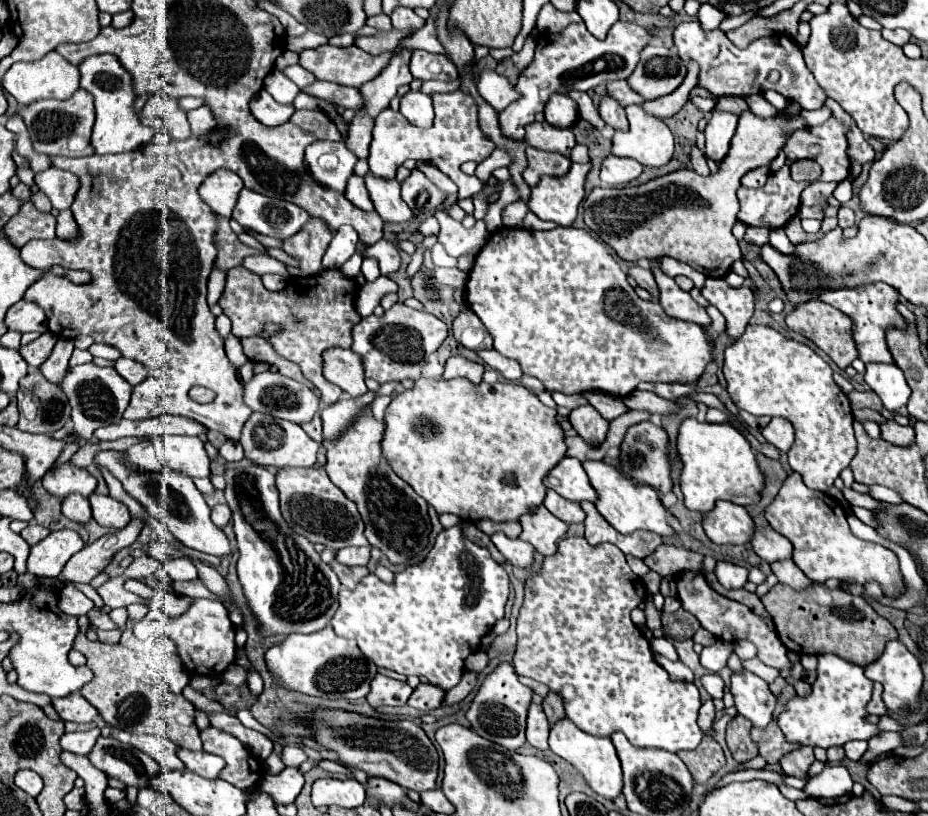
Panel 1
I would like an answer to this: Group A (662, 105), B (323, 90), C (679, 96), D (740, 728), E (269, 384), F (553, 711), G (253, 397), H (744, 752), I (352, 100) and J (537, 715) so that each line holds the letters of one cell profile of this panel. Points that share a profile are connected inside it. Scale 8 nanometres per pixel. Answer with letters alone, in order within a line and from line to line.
A C
B I
D H
E G
F
J

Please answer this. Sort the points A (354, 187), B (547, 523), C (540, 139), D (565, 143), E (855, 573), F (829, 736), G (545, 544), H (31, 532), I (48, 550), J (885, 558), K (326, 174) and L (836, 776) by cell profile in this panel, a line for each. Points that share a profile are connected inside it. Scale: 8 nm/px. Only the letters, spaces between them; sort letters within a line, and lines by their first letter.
A
B G
C D
E J
F
H
I
K
L

